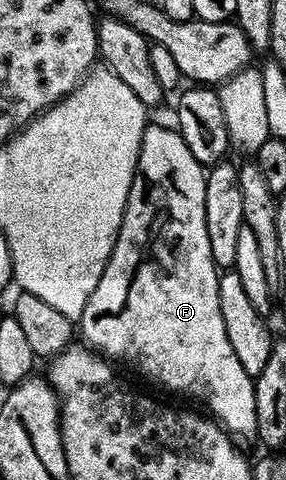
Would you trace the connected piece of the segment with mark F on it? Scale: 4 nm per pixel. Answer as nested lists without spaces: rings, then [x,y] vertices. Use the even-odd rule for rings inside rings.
[[[146,125],[119,236],[107,268],[103,268],[103,276],[99,276],[99,284],[95,284],[91,300],[87,300],[87,308],[83,308],[79,334],[106,359],[117,364],[130,362],[143,377],[158,382],[163,389],[202,402],[204,409],[230,436],[242,443],[252,443],[257,437],[255,380],[247,376],[235,357],[231,340],[227,340],[223,312],[219,312],[219,268],[213,263],[207,240],[206,173],[206,167],[191,156],[191,148],[187,148],[187,140],[183,140],[180,130]]]

